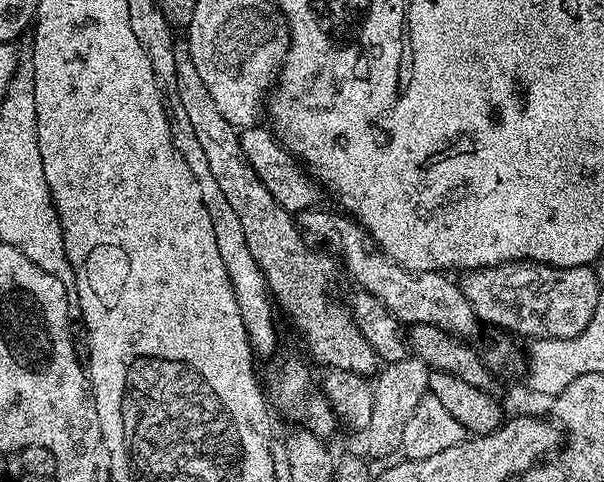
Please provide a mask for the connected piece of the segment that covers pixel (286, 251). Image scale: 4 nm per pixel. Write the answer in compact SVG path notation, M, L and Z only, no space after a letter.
M187 39L176 40L174 66L175 96L178 102L182 102L182 110L186 110L190 117L190 126L194 126L194 134L206 154L206 162L210 162L210 174L214 174L214 182L218 182L222 194L226 194L226 202L230 202L234 214L238 214L242 234L246 234L246 246L250 246L250 255L262 270L275 307L288 315L305 350L312 355L314 363L321 364L321 369L349 372L365 378L375 377L382 367L381 361L366 338L362 338L349 305L336 297L336 288L332 285L336 280L336 268L338 272L337 261L327 251L315 252L309 241L305 240L293 213L278 206L278 202L270 198L270 192L266 186L262 186L250 162L246 162L246 154L242 154L240 132L230 122L226 122L218 106L214 106L210 90L206 90L206 85L194 67L194 58L190 58Z

